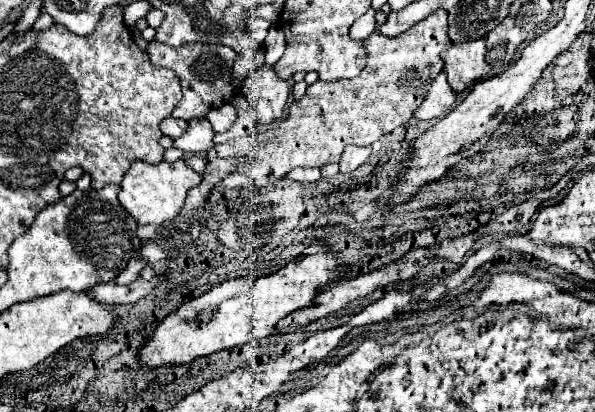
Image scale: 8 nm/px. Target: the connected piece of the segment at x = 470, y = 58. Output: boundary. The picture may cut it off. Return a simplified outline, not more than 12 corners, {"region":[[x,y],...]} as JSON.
{"region":[[485,38],[451,44],[443,54],[455,92],[491,72]]}

